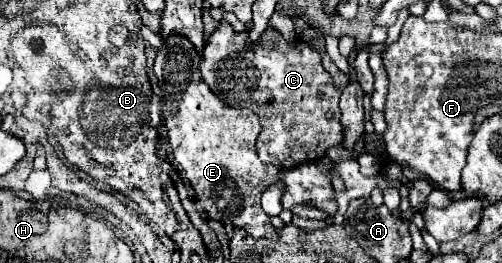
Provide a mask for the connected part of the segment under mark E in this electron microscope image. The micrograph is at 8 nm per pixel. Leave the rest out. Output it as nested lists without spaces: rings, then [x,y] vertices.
[[[185,37],[167,39],[155,57],[153,71],[161,87],[161,121],[167,127],[171,155],[195,189],[207,217],[245,229],[255,239],[277,239],[259,203],[263,191],[279,181],[279,169],[261,163],[255,151],[259,117],[251,109],[233,109],[211,93],[199,71],[199,53]]]

